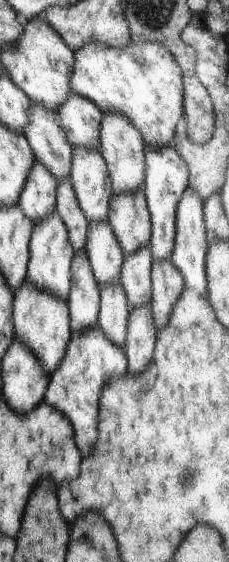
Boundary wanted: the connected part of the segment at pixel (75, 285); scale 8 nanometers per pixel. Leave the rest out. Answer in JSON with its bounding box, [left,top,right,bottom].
[67,248,100,334]

